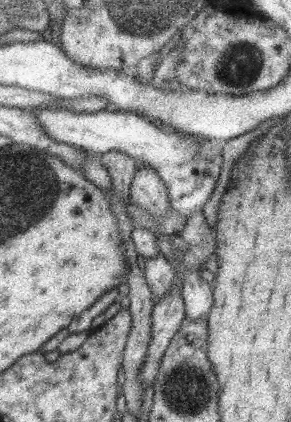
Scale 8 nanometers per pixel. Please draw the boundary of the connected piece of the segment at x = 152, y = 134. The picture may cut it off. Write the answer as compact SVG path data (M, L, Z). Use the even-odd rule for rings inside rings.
M52 108L30 110L37 117L46 135L56 143L67 143L99 156L109 151L119 151L129 155L137 163L143 161L151 165L168 188L170 210L186 218L203 211L204 205L214 193L216 177L220 177L222 173L221 143L164 128L132 111L104 109L91 114L77 114Z

